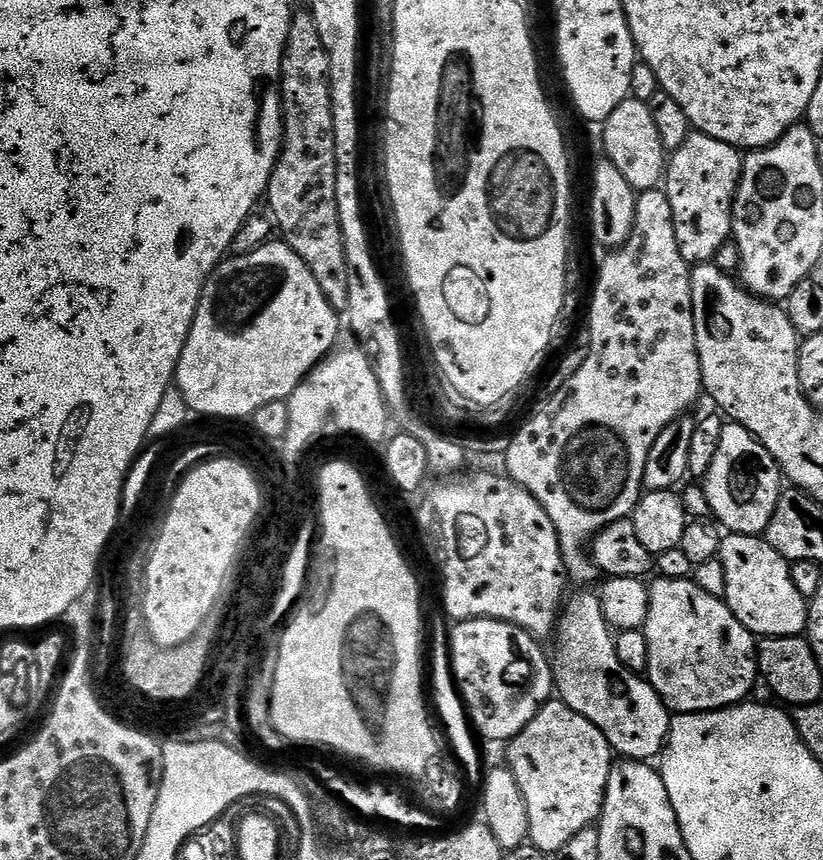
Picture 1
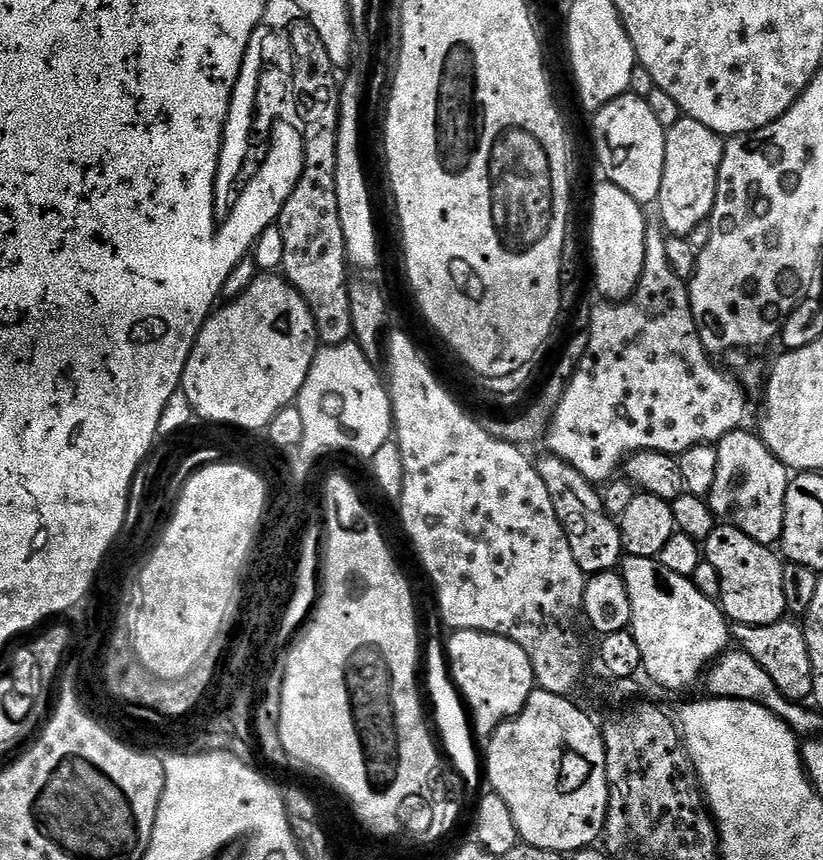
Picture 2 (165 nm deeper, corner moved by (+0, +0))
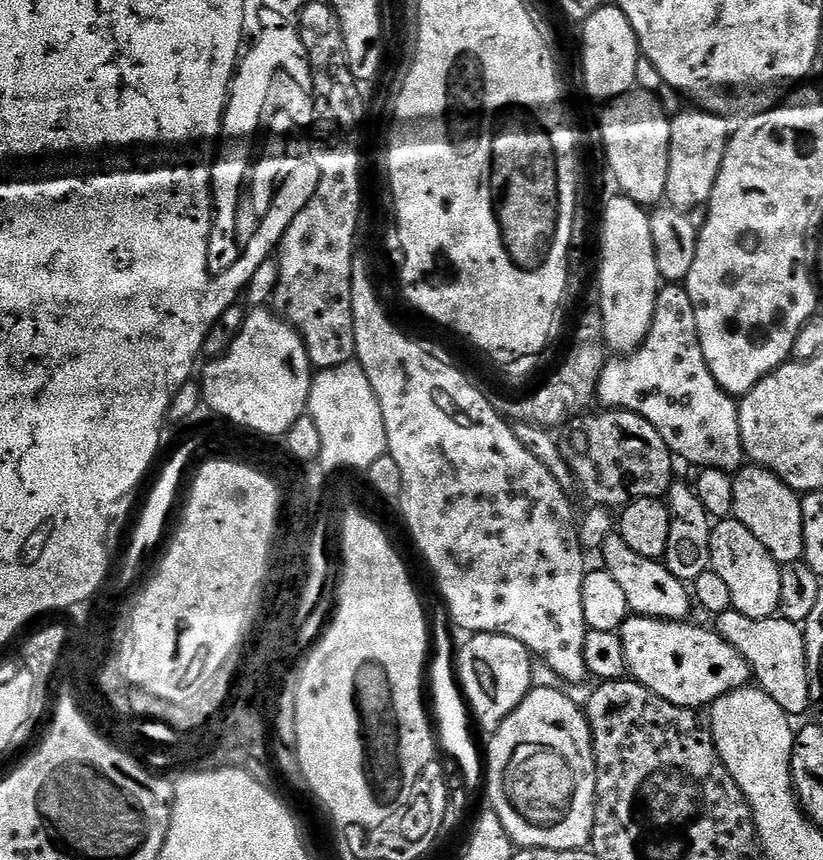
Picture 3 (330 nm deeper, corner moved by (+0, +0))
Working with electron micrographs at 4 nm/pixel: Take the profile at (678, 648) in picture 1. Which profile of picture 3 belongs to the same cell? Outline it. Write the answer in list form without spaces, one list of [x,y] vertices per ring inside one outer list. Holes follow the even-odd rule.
[[[614,534],[606,538],[602,549],[603,556],[603,571],[609,572],[614,582],[622,586],[629,609],[635,615],[649,616],[655,620],[683,621],[687,617],[684,615],[694,608],[694,600],[685,581],[676,578],[663,562],[647,560],[642,558],[642,554],[634,554],[634,550],[630,550],[630,546],[626,546],[626,542],[620,539],[619,535]]]

